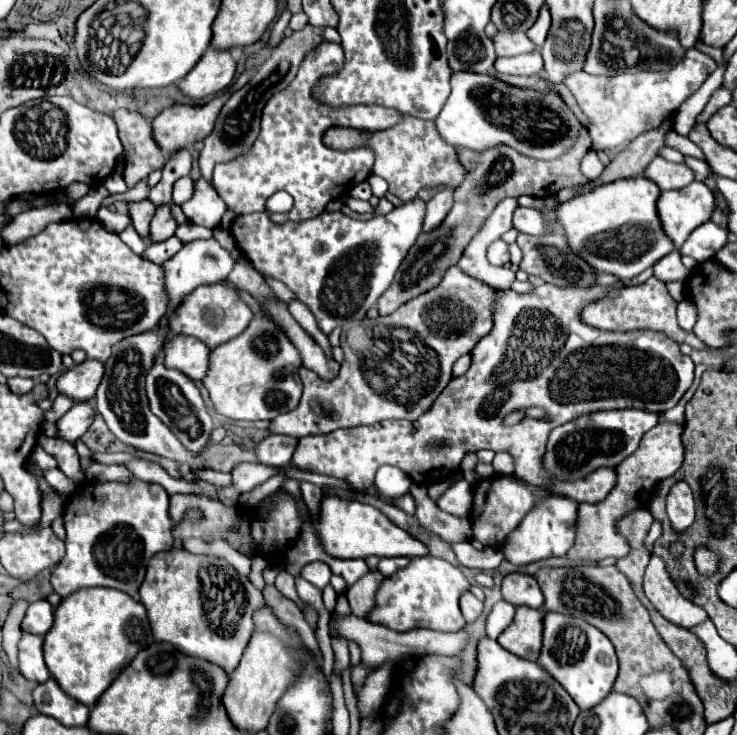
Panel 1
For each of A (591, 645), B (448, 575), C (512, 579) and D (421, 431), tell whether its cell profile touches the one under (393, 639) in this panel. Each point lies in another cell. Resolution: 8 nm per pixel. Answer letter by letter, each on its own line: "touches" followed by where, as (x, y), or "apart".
A: apart
B: touches (412, 629)
C: apart
D: apart

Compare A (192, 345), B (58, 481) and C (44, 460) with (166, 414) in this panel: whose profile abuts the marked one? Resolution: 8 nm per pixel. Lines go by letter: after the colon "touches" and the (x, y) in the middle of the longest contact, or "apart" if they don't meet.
A: touches (175, 368)
B: apart
C: apart

